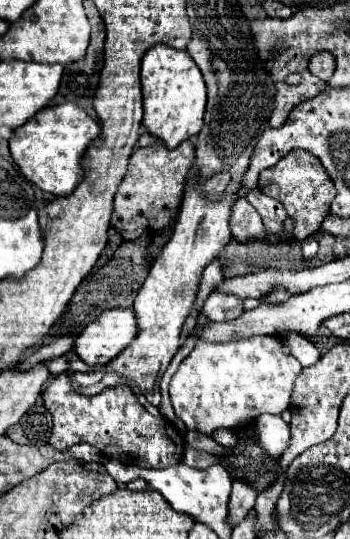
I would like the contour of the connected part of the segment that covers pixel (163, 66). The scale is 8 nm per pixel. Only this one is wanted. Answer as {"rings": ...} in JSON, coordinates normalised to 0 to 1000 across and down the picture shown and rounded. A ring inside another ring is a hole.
{"rings":[[[471,82],[437,85],[403,115],[403,167],[414,208],[409,234],[483,278],[574,245],[591,167],[574,145],[574,130],[563,130],[563,119],[529,93],[494,93]]]}

